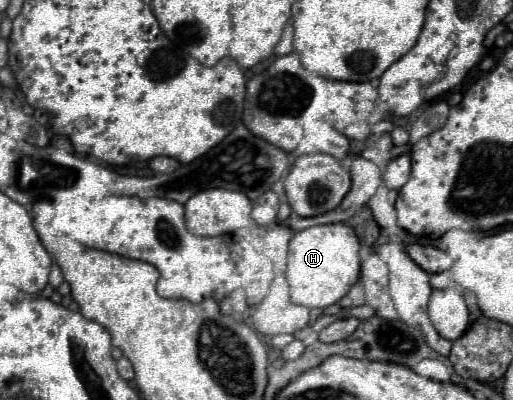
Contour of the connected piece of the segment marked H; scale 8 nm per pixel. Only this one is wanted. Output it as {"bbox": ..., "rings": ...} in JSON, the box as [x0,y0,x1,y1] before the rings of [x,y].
{"bbox":[274,223,360,308],"rings":[[[344,223],[324,224],[294,232],[290,240],[290,252],[282,270],[274,266],[274,280],[284,278],[290,286],[290,296],[294,304],[304,304],[308,308],[326,308],[336,304],[350,288],[360,280],[360,242],[354,228]]]}

